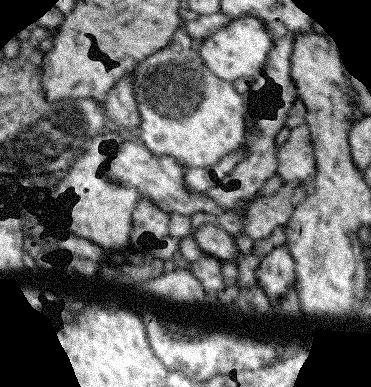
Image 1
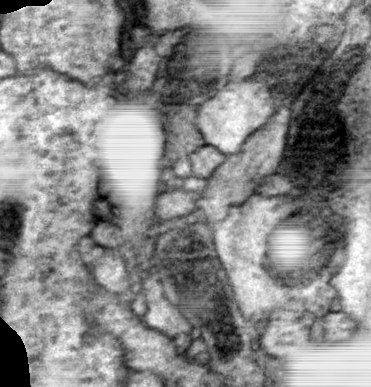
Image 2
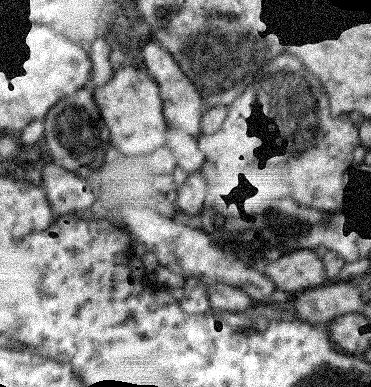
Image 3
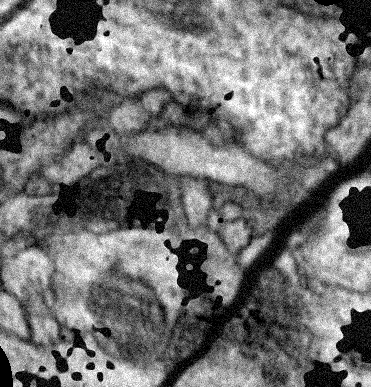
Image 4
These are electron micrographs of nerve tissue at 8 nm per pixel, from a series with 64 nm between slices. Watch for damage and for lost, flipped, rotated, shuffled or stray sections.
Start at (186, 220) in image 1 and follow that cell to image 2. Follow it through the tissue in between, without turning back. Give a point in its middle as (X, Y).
(192, 183)

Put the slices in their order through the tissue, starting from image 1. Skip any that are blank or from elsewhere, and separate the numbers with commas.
1, 2, 4, 3

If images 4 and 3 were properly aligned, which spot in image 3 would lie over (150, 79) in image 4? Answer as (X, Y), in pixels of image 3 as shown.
(189, 325)

